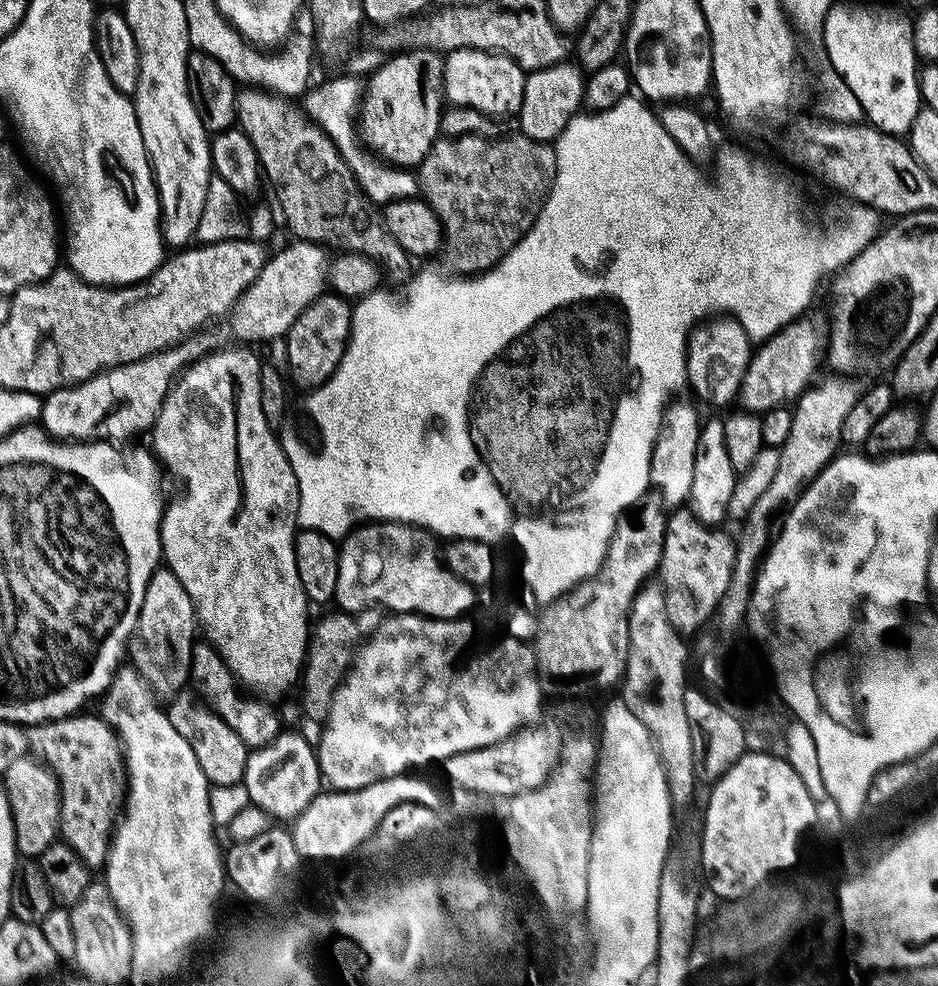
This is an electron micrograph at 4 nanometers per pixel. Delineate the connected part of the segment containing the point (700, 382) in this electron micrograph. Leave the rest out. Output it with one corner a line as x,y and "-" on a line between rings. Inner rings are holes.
716,318
693,328
688,338
686,384
696,391
695,399
705,400
708,404
728,404
731,400
733,403
740,395
742,378
752,361
753,351
746,330
742,330
737,320

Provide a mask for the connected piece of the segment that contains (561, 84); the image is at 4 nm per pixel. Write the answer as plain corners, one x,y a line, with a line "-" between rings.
561,62
525,75
522,106
518,113
519,135
528,140
552,142
559,138
565,126
574,120
576,110
580,110
584,102
586,78
575,63
568,63

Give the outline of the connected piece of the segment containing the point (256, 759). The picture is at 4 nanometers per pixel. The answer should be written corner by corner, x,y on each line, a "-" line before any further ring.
287,732
277,736
276,741
266,749
266,755
272,760
277,760
277,764
273,768
264,768
268,764
264,754
249,755
242,781
249,801
280,822
295,821
296,817
302,814
302,810
310,806
312,799
322,792
320,763
316,761
315,747
311,743
308,745
306,737
299,736
296,732

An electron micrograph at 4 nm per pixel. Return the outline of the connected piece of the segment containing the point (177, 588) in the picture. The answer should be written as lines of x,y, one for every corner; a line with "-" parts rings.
157,567
146,586
146,598
142,602
138,625
140,649
136,652
137,662
135,661
140,675
153,689
180,690
189,683
192,674
192,655
198,643
196,632
198,636
198,621
194,606
190,602
190,594
186,594
182,582
178,582
178,578
169,568

